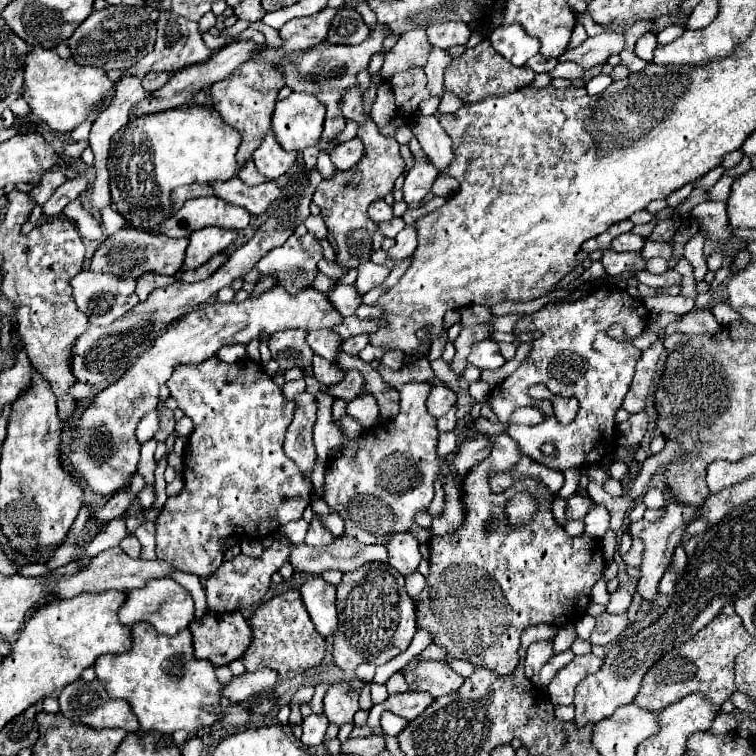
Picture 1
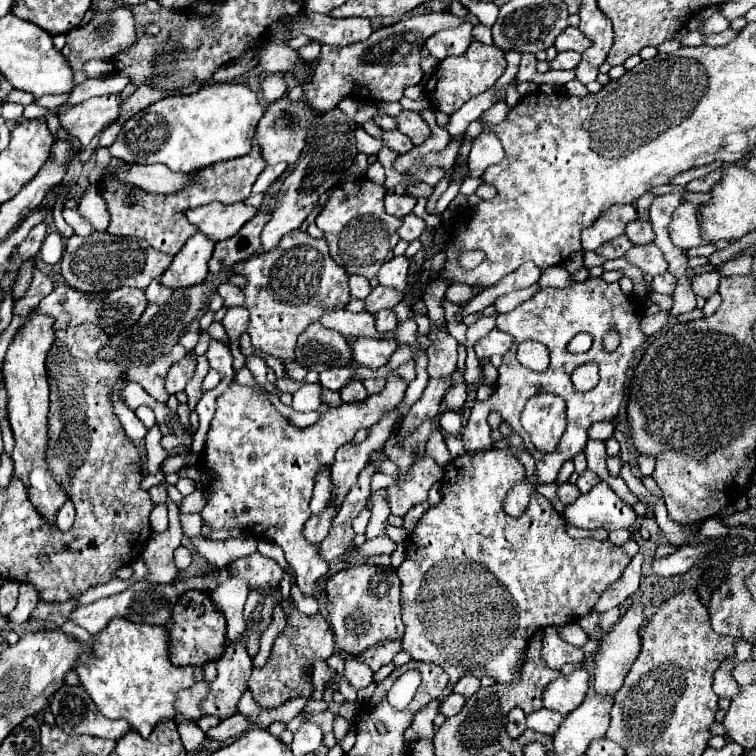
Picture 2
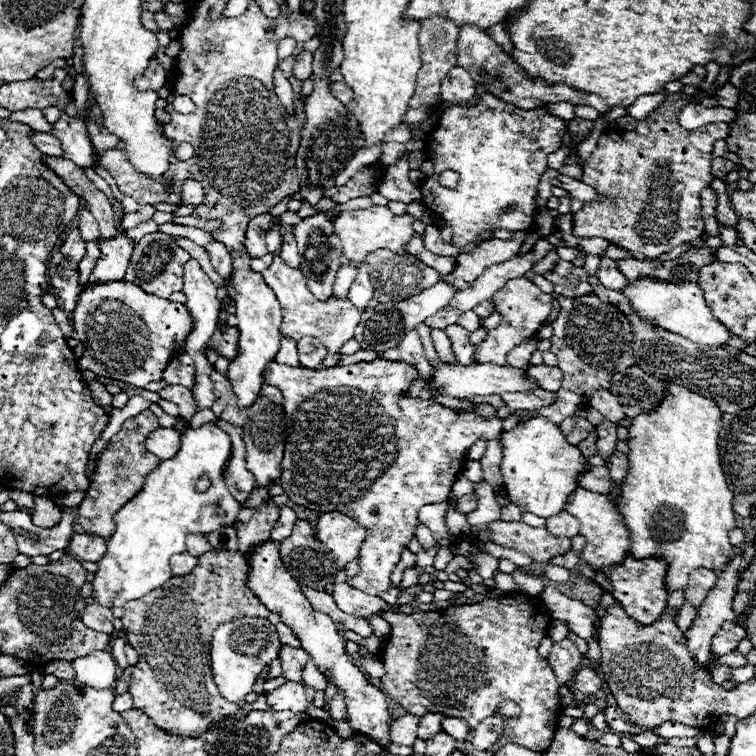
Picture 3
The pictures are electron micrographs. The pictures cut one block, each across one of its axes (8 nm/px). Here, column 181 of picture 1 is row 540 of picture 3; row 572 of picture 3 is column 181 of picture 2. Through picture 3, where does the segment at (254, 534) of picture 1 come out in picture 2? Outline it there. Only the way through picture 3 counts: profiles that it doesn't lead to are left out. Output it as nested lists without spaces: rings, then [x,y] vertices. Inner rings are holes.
[[[186,354],[182,360],[174,362],[166,374],[168,394],[176,394],[176,392],[184,390],[186,382],[194,376],[194,368],[196,368],[196,358],[192,354]]]

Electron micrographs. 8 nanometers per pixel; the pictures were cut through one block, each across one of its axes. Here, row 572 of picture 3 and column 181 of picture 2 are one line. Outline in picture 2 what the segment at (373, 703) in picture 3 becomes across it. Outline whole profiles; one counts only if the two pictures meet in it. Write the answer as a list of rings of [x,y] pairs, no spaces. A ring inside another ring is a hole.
[[[194,234],[182,250],[174,256],[168,270],[162,274],[160,284],[168,288],[190,288],[202,284],[208,278],[208,260],[212,256],[214,242],[204,234]]]

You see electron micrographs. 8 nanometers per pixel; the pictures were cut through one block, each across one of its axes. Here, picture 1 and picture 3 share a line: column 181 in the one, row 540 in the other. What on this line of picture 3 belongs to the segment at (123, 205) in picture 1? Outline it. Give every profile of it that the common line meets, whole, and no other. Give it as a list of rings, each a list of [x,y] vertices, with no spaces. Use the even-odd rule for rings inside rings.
[[[208,422],[200,428],[188,428],[180,434],[178,454],[170,460],[162,460],[160,466],[144,478],[142,490],[114,514],[116,532],[110,536],[106,556],[102,556],[102,562],[98,562],[98,570],[94,576],[92,596],[96,596],[98,604],[108,606],[108,608],[124,606],[126,602],[142,598],[148,592],[164,586],[168,582],[166,578],[170,578],[170,556],[186,552],[188,534],[210,534],[218,528],[248,522],[254,516],[252,508],[242,506],[242,502],[236,502],[228,494],[222,472],[230,460],[230,452],[232,452],[230,436],[222,428],[218,428],[214,422]],[[204,474],[210,478],[212,486],[206,492],[196,492],[196,482]]]

